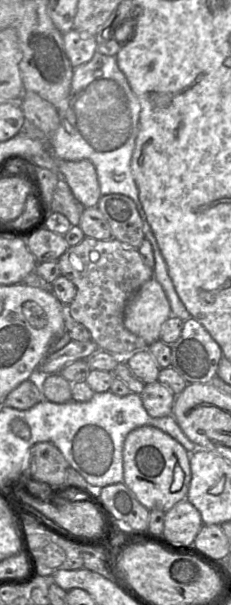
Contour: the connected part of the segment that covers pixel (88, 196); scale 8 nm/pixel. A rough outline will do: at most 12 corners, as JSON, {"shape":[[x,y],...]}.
{"shape":[[57,158],[61,178],[85,207],[100,197],[97,173],[90,160]]}

